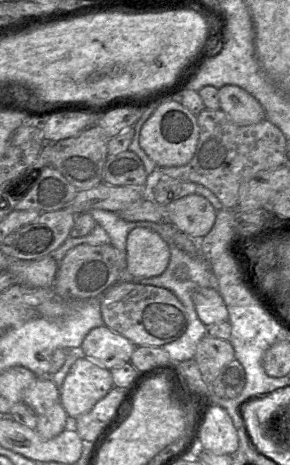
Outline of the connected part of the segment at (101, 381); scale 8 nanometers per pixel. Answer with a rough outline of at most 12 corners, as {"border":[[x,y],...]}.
{"border":[[78,354],[59,387],[68,416],[114,387],[111,370]]}

